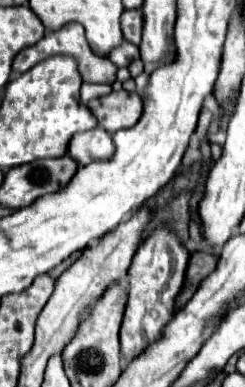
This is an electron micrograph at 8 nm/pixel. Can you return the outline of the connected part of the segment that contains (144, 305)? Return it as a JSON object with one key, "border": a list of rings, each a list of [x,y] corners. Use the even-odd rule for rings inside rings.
{"border":[[[166,226],[158,228],[152,236],[148,236],[134,254],[132,266],[128,268],[130,290],[120,328],[122,356],[126,362],[136,358],[148,344],[152,344],[160,336],[166,322],[170,322],[170,318],[174,316],[174,298],[180,294],[188,258],[190,258],[188,250],[180,246],[176,234]]]}

